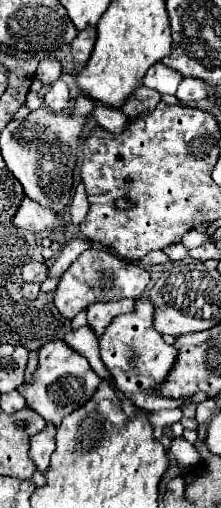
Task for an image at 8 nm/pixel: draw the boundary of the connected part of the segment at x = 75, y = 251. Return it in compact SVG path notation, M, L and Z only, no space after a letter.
M83 239L69 241L69 243L61 249L61 253L57 255L57 259L51 263L51 267L49 267L49 277L61 277L61 273L63 273L85 249L89 249L89 247L91 247L91 243L89 243L89 241L83 241Z

